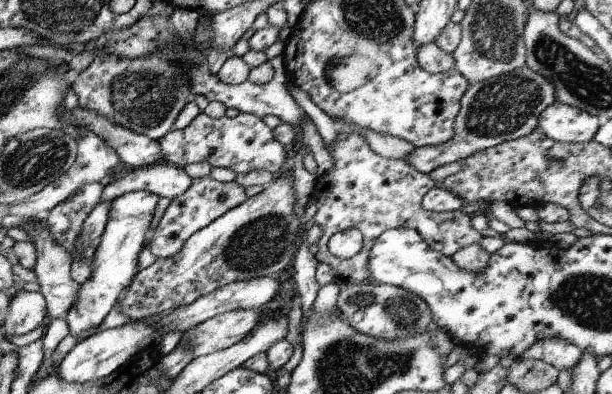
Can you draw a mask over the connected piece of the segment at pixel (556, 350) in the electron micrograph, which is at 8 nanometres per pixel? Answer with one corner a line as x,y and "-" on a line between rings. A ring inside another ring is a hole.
543,339
543,340
540,340
540,341
537,341
537,342
534,342
529,349
527,349
521,357
518,357
517,360
515,361
518,361
519,359
535,359
535,360
540,360
540,361
543,361
543,362
546,362
547,364
550,364
551,366
553,366
553,368
556,368
558,371
560,370
569,370
569,372
571,372
573,370
573,367
580,361
580,356
582,355
582,350
580,348
577,348
575,345
572,345
572,344
569,344
569,343
566,343
565,341
562,341
561,339

